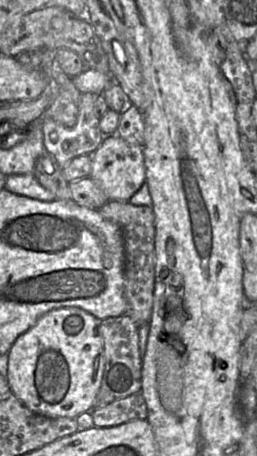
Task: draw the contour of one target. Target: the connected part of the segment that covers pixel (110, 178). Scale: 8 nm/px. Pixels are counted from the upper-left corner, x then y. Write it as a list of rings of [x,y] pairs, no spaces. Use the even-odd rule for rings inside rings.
[[[112,134],[104,136],[99,147],[92,153],[89,175],[100,187],[109,201],[128,201],[145,183],[146,169],[141,145]]]

